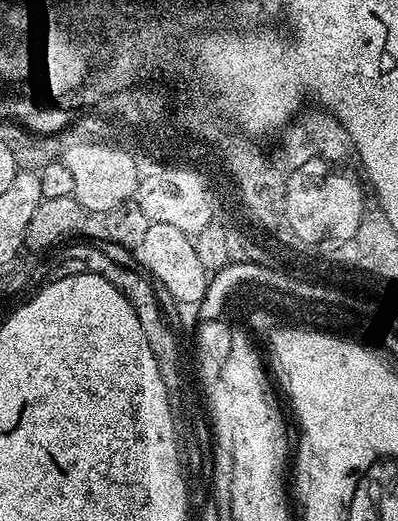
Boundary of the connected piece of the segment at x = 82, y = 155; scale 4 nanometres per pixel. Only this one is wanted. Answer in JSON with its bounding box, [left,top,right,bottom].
[63,145,142,214]

